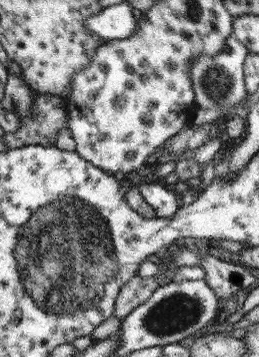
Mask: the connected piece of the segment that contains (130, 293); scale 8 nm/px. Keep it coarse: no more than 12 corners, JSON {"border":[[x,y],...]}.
{"border":[[134,276],[115,303],[114,317],[126,317],[159,285]]}

